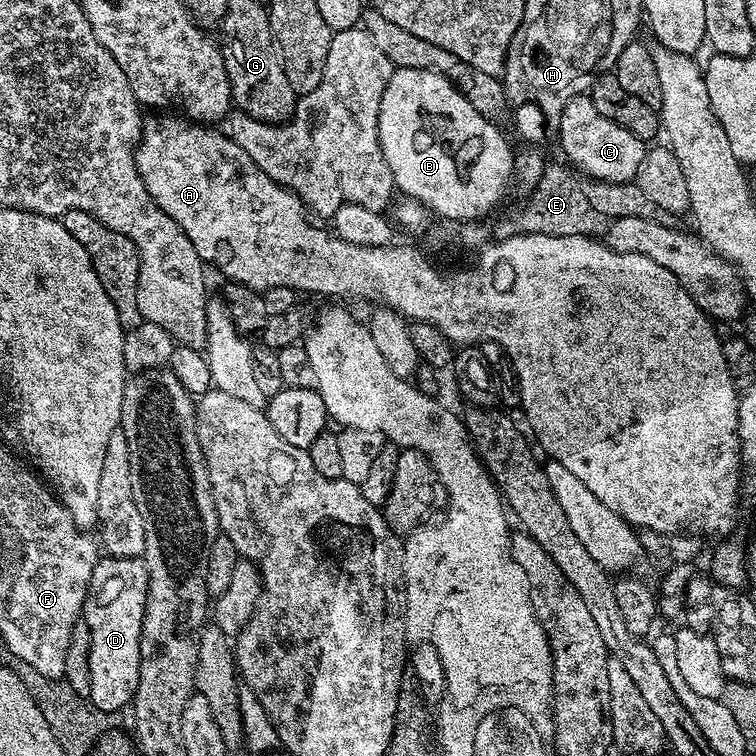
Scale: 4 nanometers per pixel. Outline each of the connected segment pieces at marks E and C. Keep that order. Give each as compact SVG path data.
M563 163L545 165L542 178L529 193L528 208L512 215L502 213L492 226L493 237L505 240L526 233L546 234L550 237L576 237L591 235L603 229L604 218L587 201L583 183L576 180L572 171Z
M591 95L575 96L560 115L560 148L568 155L569 165L581 168L585 177L606 182L632 182L638 174L638 166L642 166L642 158L646 151L645 141L618 122L606 118L606 114L598 114L598 106L594 106Z

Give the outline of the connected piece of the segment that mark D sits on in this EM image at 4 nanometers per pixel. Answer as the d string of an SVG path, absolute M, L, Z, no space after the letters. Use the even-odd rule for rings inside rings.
M109 555L97 559L82 613L82 623L90 630L90 694L87 699L98 709L109 714L116 714L119 708L127 709L138 690L140 635L147 593L148 575L143 559L118 558Z

